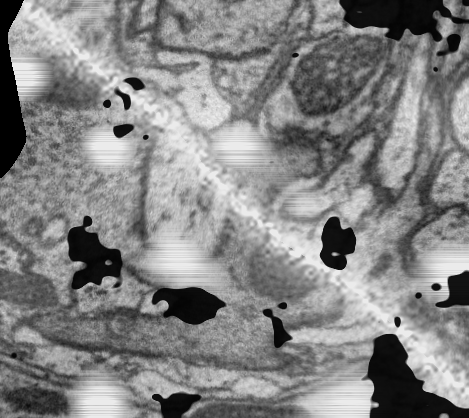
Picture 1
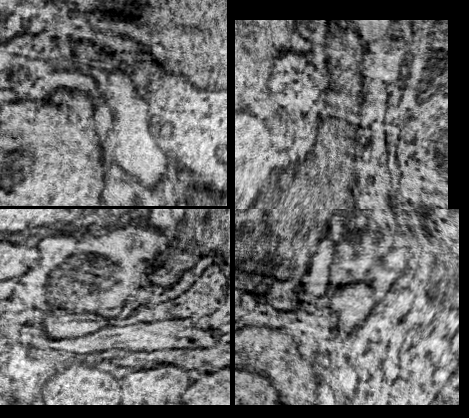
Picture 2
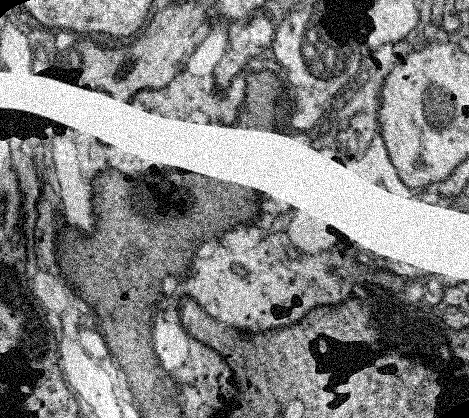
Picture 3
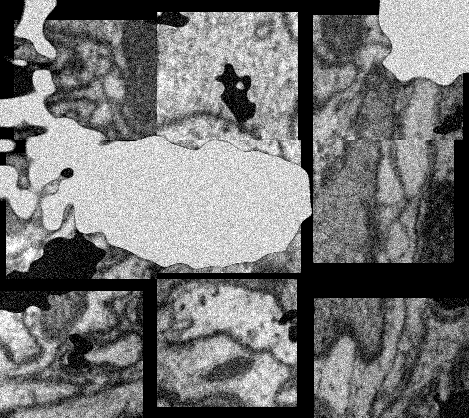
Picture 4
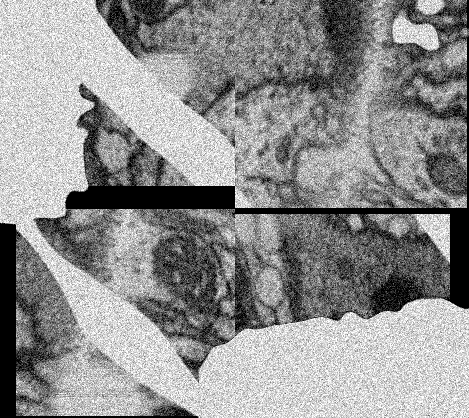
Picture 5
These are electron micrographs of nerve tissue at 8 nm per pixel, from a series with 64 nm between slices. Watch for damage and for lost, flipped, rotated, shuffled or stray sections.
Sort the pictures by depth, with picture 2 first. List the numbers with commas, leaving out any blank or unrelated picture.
2, 1, 3, 5, 4

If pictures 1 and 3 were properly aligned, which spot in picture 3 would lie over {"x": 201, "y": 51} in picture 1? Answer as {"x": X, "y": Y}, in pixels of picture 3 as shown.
{"x": 391, "y": 165}

